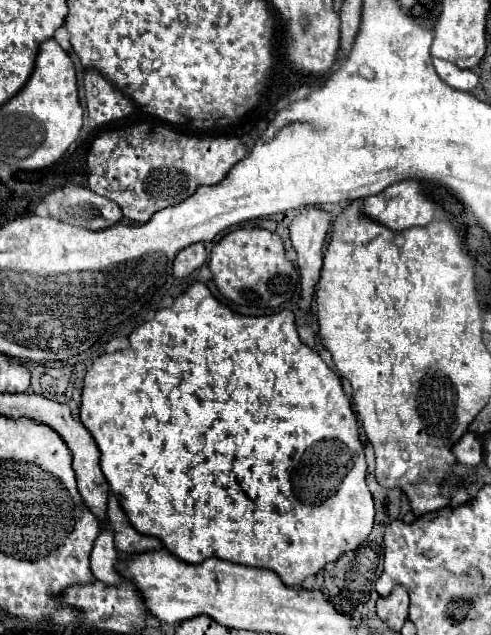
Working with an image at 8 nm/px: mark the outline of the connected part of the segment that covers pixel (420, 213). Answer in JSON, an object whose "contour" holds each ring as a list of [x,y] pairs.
{"contour":[[[406,179],[386,187],[380,195],[364,199],[366,215],[384,223],[394,231],[416,225],[428,225],[434,219],[434,203],[430,203],[416,179]]]}

